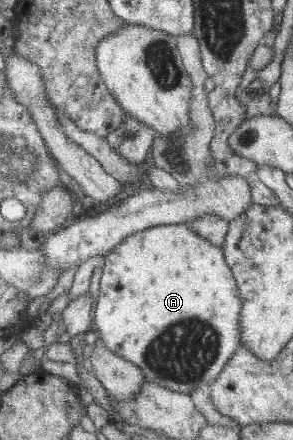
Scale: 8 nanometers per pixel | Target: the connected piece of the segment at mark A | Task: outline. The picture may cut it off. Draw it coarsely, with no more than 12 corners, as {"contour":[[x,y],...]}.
{"contour":[[186,224],[104,257],[94,330],[174,391],[242,341],[222,246]]}

